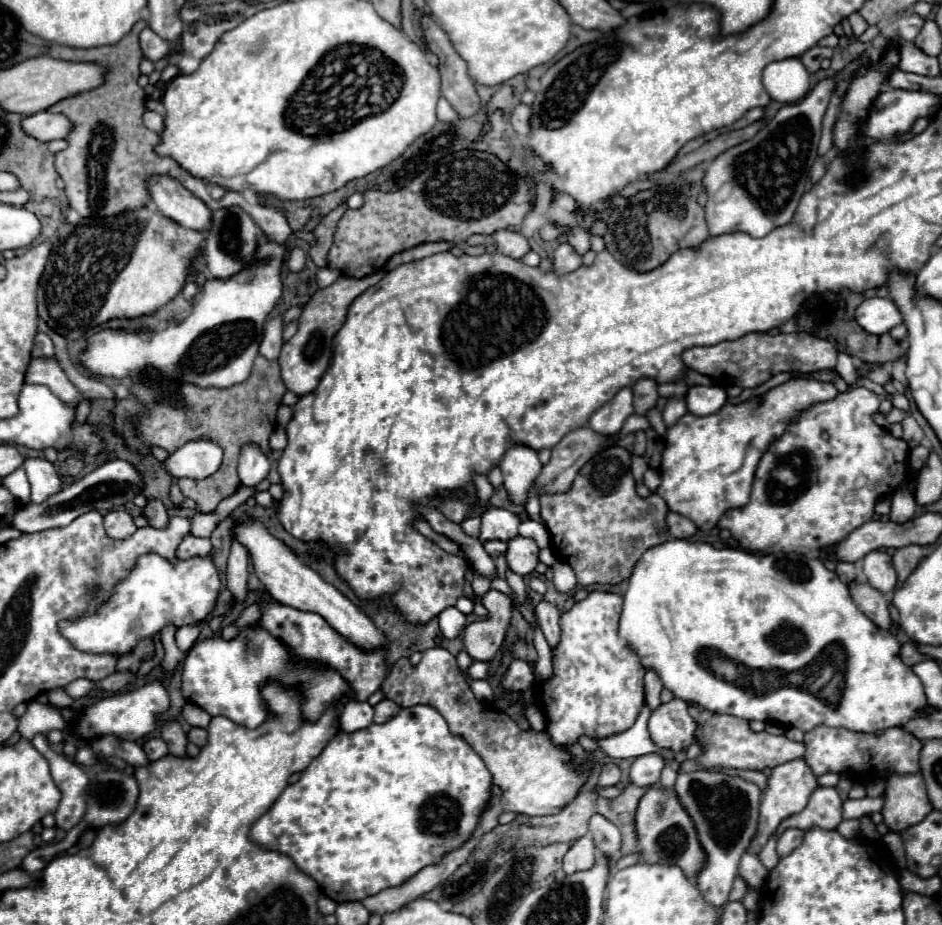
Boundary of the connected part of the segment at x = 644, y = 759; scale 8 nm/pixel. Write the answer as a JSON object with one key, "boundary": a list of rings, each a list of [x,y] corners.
{"boundary":[[[645,754],[645,756],[637,756],[633,766],[631,766],[631,780],[637,786],[649,788],[653,784],[659,782],[661,778],[661,770],[665,766],[665,758],[661,754]]]}

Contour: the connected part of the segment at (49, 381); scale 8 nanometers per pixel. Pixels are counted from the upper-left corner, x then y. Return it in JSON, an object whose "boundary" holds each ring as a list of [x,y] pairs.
{"boundary":[[[33,358],[27,374],[25,374],[25,382],[27,384],[45,384],[47,388],[51,388],[65,404],[73,404],[77,406],[83,396],[79,394],[79,390],[69,382],[69,378],[65,376],[63,368],[59,366],[59,362],[55,358]]]}

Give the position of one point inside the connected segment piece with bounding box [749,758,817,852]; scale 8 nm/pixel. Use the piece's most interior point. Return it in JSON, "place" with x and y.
{"place":[788,788]}

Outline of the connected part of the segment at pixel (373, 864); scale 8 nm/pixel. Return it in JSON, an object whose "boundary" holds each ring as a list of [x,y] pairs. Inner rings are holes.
{"boundary":[[[419,706],[403,708],[395,718],[387,720],[387,724],[371,724],[351,734],[339,730],[335,738],[323,748],[323,752],[301,772],[301,778],[295,784],[289,784],[283,790],[283,794],[273,802],[273,806],[251,826],[249,838],[263,850],[273,850],[273,852],[281,852],[289,856],[295,862],[295,866],[303,874],[311,876],[319,884],[321,892],[329,896],[331,900],[335,900],[337,904],[355,902],[355,900],[363,900],[367,896],[379,894],[385,888],[397,888],[399,884],[405,884],[421,868],[439,864],[439,860],[443,860],[445,854],[461,848],[475,834],[481,814],[485,812],[491,800],[491,782],[493,782],[491,772],[487,772],[487,766],[483,764],[483,760],[461,736],[455,736],[449,732],[447,722],[443,720],[443,716],[439,716],[439,712],[431,708],[419,708]]]}

